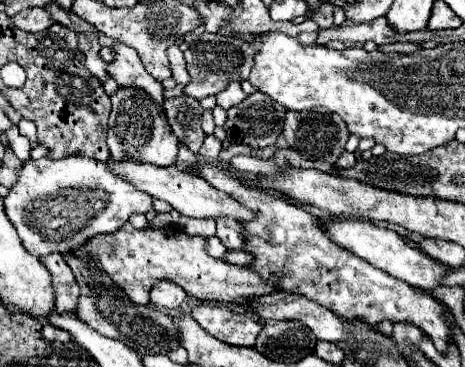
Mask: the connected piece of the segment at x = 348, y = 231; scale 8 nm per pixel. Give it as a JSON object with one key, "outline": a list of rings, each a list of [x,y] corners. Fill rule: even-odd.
{"outline":[[[320,219],[320,221],[324,221],[322,225],[328,229],[330,239],[336,241],[340,247],[344,247],[348,251],[354,251],[360,259],[364,259],[364,261],[372,263],[374,267],[394,275],[396,279],[408,281],[414,287],[420,287],[420,289],[440,287],[446,273],[448,273],[448,269],[442,263],[438,263],[436,259],[430,259],[424,251],[408,245],[406,239],[402,235],[398,235],[396,231],[378,227],[370,221],[358,221],[358,219],[344,219],[344,221]]]}

